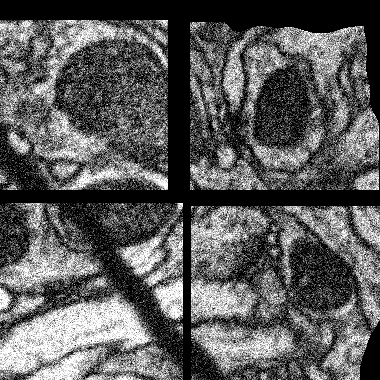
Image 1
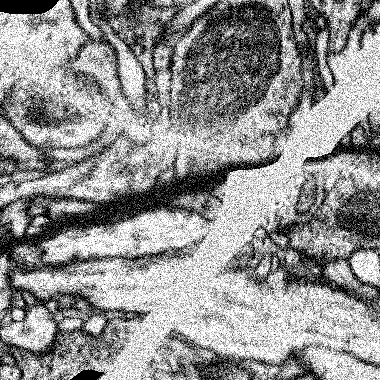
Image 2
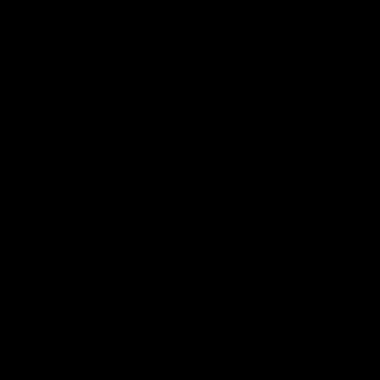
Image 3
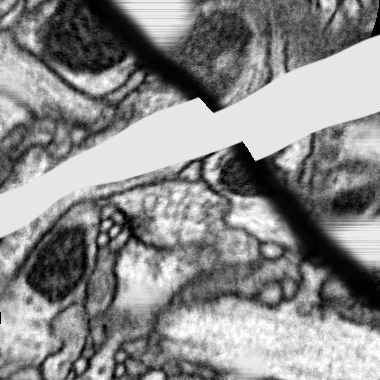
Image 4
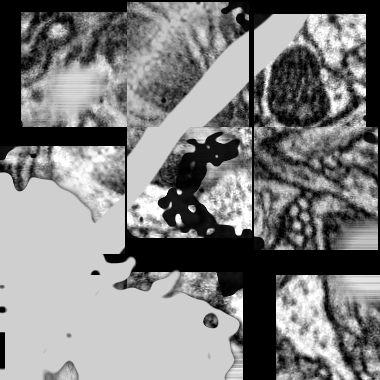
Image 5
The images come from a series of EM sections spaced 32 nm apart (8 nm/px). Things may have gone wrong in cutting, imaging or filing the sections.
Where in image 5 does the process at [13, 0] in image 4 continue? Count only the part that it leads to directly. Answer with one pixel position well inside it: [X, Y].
[359, 71]

